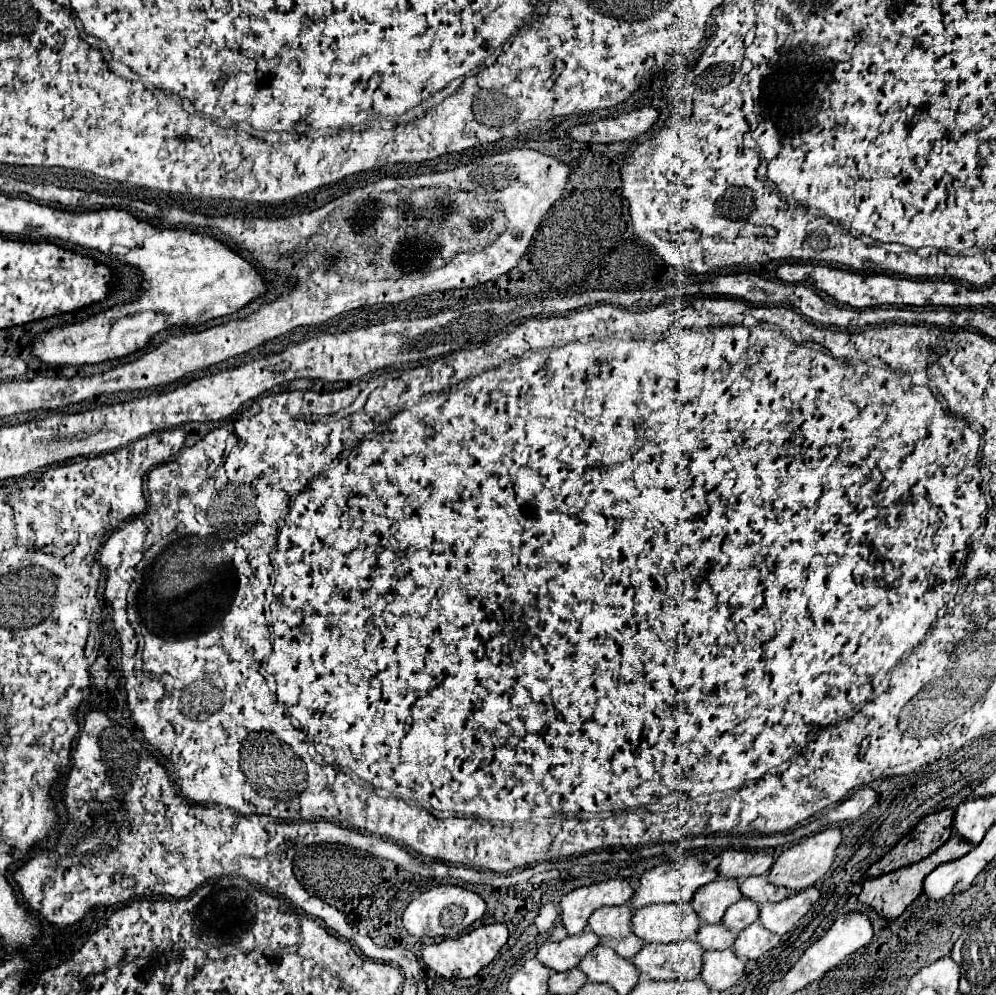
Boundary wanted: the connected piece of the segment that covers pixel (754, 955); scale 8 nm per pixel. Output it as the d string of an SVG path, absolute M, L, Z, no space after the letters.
M756 921L738 933L738 939L736 939L732 951L744 961L758 959L760 955L770 951L778 941L780 941L780 935L770 933L762 923Z

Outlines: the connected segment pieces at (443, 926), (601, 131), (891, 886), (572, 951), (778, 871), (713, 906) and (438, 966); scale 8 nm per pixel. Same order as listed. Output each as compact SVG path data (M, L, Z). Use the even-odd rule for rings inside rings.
M440 885L434 887L420 897L416 897L402 915L402 923L414 937L458 937L464 933L466 927L470 927L474 921L478 921L486 911L486 903L480 895L452 885Z
M642 107L630 113L624 113L614 119L602 119L588 125L576 125L570 129L570 135L576 141L584 143L614 143L614 141L632 141L652 129L658 119L658 109Z
M952 835L940 849L936 849L934 853L924 857L922 861L906 865L906 867L900 867L898 871L892 871L892 873L884 873L884 875L880 875L876 879L866 879L858 899L860 899L860 903L876 909L878 915L882 915L882 917L898 917L898 913L904 913L904 909L910 907L910 903L922 893L924 879L928 877L930 871L934 871L938 865L942 865L946 861L954 861L954 859L964 857L970 849L972 849L972 845L966 845L966 841L962 841L962 837Z
M582 931L578 935L570 935L564 941L550 941L544 943L536 959L540 959L546 967L552 971L570 971L574 969L590 949L594 949L600 943L600 939L592 931Z
M828 827L812 837L808 837L806 841L786 849L778 859L776 863L772 865L770 873L768 873L768 879L774 883L774 885L780 885L780 887L786 887L786 889L794 889L794 891L802 891L802 889L808 889L812 887L824 873L828 873L828 869L832 867L834 859L836 859L836 849L842 841L842 835L840 835L840 827Z
M736 879L712 881L710 885L698 889L698 893L692 899L692 907L702 923L720 923L726 909L740 899L742 893L738 889Z
M504 923L480 925L478 929L458 939L444 939L440 943L424 947L422 959L428 969L432 969L434 973L442 977L474 977L480 969L484 969L498 955L498 951L506 945L506 941L508 941L508 927Z

